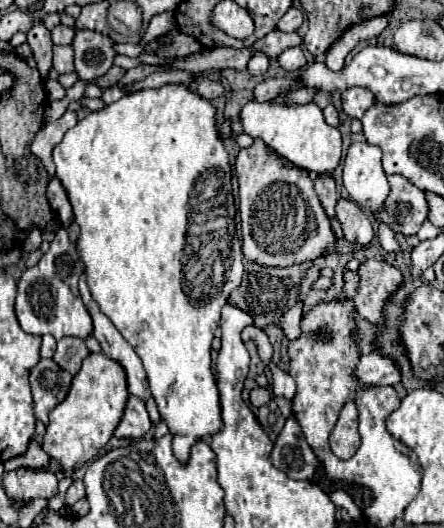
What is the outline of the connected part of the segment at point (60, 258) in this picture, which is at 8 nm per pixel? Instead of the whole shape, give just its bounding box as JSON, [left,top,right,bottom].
[17,226,93,340]

